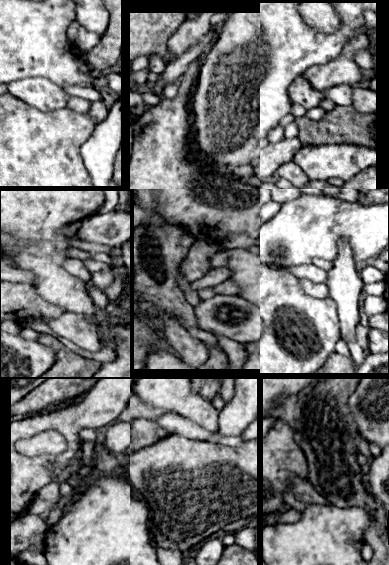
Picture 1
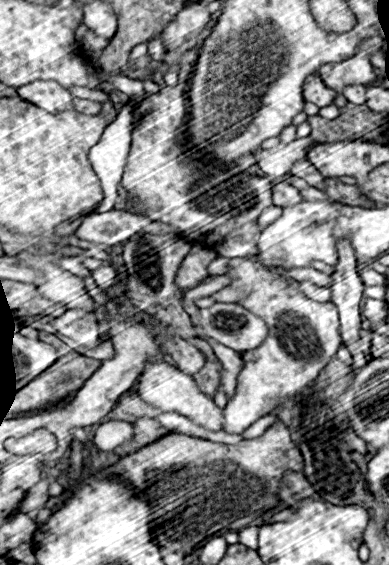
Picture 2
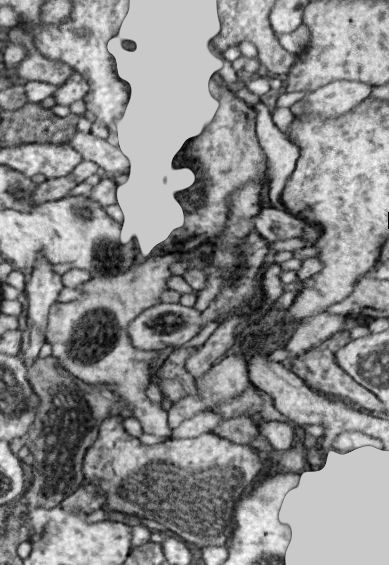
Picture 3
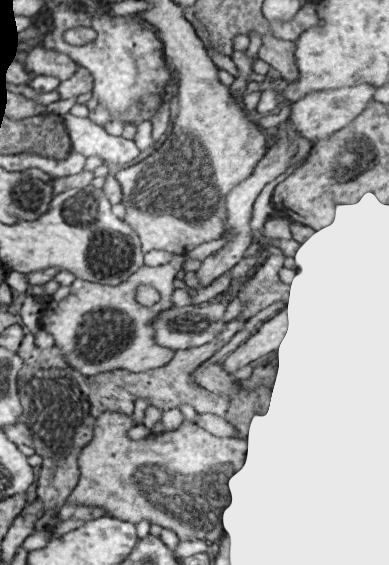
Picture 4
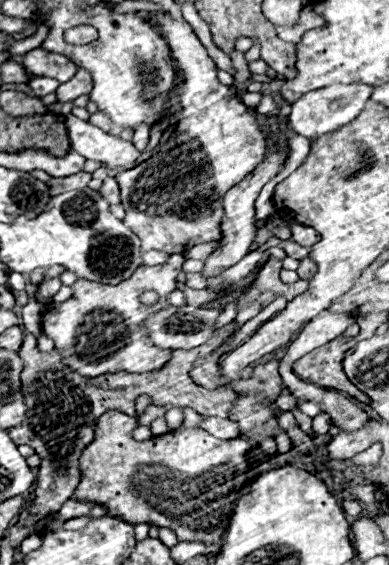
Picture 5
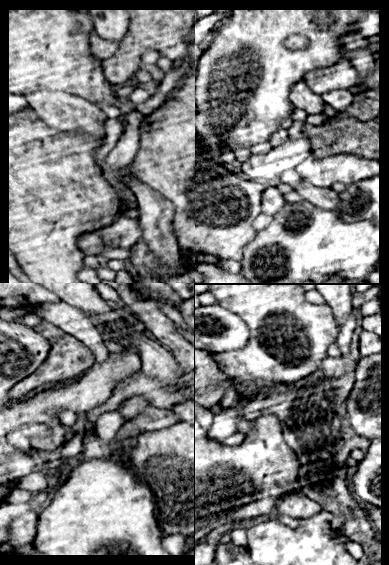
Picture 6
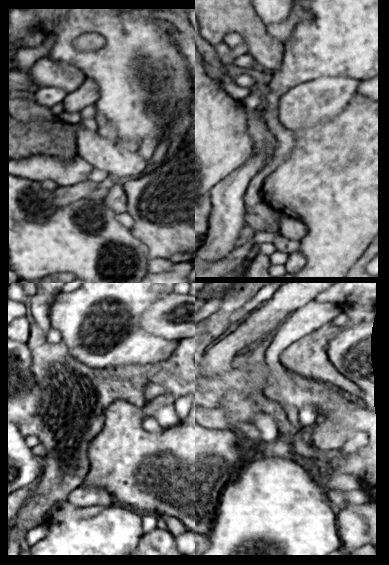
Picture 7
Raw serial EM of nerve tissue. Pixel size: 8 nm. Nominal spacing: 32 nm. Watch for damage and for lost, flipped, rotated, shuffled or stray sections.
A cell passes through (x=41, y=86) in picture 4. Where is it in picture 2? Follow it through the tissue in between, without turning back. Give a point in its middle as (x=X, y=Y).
(x=357, y=95)

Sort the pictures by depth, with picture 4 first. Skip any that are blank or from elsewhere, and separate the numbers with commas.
4, 5, 7, 6, 3, 1, 2

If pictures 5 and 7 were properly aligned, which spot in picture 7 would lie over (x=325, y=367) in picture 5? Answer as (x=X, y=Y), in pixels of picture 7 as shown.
(x=312, y=356)

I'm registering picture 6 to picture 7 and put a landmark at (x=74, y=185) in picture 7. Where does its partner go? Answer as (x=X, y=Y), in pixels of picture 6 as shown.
(x=312, y=186)

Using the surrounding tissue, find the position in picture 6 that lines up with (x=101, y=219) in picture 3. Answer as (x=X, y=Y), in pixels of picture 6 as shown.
(x=277, y=228)

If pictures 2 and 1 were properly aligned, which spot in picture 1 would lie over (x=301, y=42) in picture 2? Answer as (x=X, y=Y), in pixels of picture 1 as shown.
(x=288, y=44)

